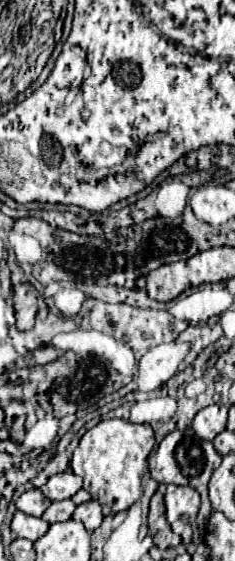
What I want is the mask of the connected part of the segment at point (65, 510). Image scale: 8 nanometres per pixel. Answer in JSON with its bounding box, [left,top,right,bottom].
[43,499,75,523]

